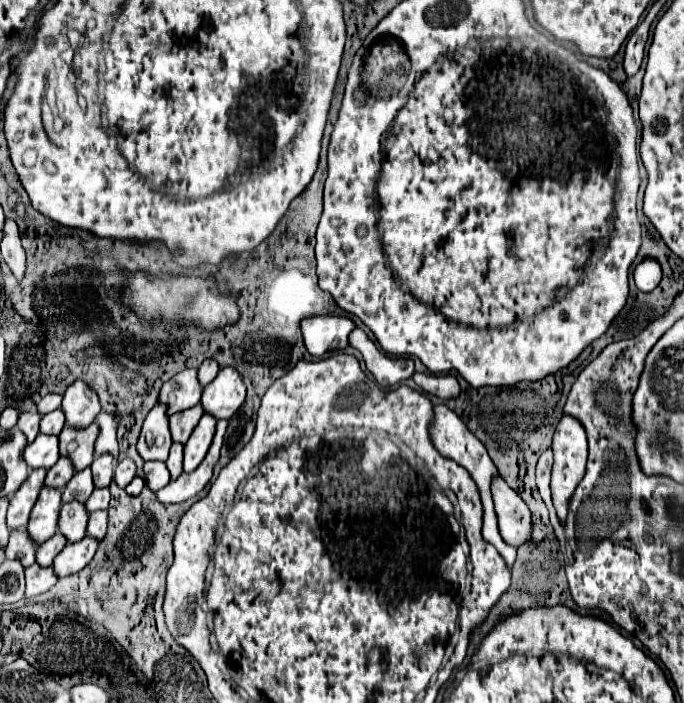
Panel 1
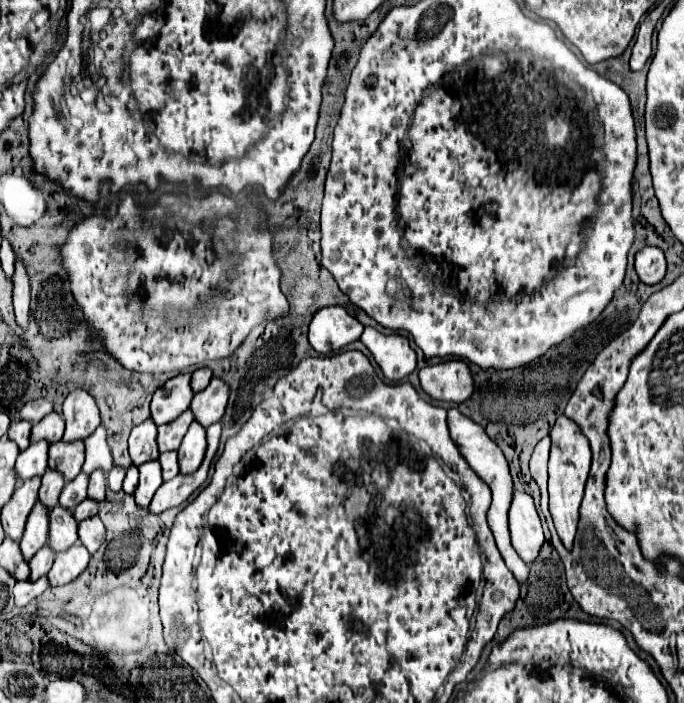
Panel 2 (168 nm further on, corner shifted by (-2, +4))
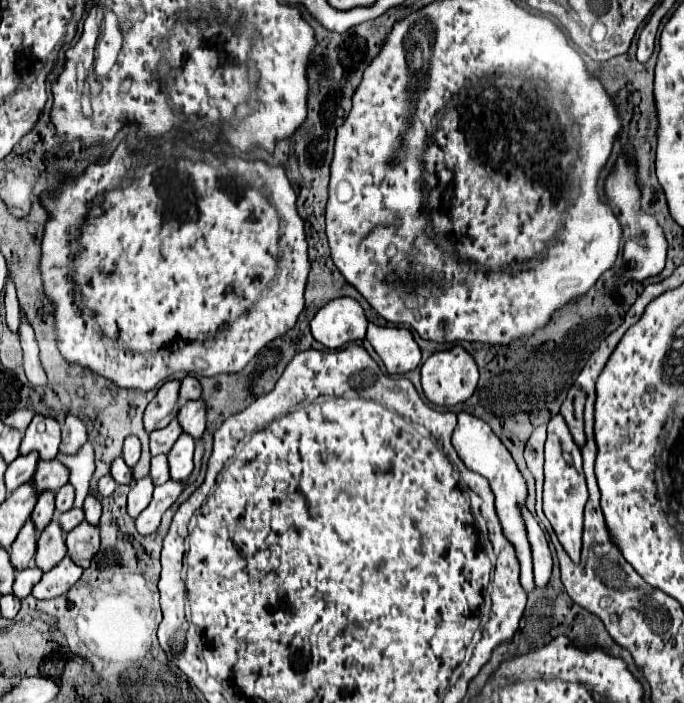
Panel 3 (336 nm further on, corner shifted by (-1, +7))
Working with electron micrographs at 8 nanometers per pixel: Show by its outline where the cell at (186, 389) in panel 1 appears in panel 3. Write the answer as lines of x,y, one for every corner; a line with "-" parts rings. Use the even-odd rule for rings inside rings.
167,380
159,388
159,392
155,394
155,398
149,402
149,406
145,410
143,422
145,422
147,432
165,428
173,418
177,418
179,388
181,388
181,380

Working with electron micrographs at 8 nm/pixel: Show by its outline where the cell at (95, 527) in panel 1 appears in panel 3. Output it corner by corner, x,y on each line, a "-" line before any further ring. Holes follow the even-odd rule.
83,520
75,530
71,530
67,534
67,550
69,556
79,562
79,566
87,568
93,560
93,556
99,552
99,526
89,524
87,520

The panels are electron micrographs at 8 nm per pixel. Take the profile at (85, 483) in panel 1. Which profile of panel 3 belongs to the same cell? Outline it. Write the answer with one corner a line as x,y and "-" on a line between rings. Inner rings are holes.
65,484
57,494
55,494
55,510
59,514
67,512
73,508
73,500
75,500
75,488
71,484

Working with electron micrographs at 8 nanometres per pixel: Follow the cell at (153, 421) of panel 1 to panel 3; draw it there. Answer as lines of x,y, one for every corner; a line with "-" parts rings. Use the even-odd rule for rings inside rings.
131,434
131,436
125,438
123,458
125,458
125,462
127,462
129,466
135,466
137,460
139,460
139,456
141,456
141,442
139,442
139,438
137,438
135,434

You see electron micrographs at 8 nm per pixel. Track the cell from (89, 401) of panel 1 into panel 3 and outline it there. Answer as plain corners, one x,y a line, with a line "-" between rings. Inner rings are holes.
67,414
67,420
61,428
61,446
59,452
73,454
87,442
87,426
77,414

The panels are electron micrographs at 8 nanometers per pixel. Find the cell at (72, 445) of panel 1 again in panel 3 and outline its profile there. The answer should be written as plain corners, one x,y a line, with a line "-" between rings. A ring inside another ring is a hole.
57,458
53,460
41,460
35,472
35,488
37,492
53,490
57,492
63,484
69,482
69,468
63,466

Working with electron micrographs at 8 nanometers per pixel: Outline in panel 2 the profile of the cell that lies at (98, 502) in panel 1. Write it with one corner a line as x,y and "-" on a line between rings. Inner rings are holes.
84,499
76,509
74,509
74,519
76,521
84,521
88,517
94,517
98,515
98,503
96,501
90,501
90,499

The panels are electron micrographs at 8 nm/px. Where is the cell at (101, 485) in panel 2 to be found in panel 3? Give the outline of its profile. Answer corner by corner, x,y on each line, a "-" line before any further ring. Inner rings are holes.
89,494
89,496
85,498
83,510
85,510
85,520
87,520
89,524
99,524
103,506
101,506
101,500
99,500
95,494

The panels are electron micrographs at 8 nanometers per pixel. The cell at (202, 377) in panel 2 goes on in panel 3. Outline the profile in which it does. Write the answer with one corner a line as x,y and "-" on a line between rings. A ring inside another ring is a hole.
185,376
181,382
181,392
179,392
179,404
187,400
199,400
201,398
201,382
195,376

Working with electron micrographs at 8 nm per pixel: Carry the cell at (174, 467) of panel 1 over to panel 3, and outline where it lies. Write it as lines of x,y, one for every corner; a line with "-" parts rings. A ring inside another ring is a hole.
159,454
151,460
151,478
153,478
153,484
159,486
159,484
165,484
169,480
169,464
167,464
167,456
165,454

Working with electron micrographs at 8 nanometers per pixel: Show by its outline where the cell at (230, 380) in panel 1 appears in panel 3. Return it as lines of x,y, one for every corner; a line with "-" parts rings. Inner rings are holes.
203,400
185,402
179,410
177,420
187,434
191,434
195,440
199,440
205,432
205,424
207,424
207,404

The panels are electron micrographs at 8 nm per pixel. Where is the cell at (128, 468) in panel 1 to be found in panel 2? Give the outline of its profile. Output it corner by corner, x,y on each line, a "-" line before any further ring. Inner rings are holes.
114,467
114,469
110,471
110,475
108,475
108,487
110,487
112,491
120,491
120,489
122,489
124,473
126,473
126,469
122,469
122,467

